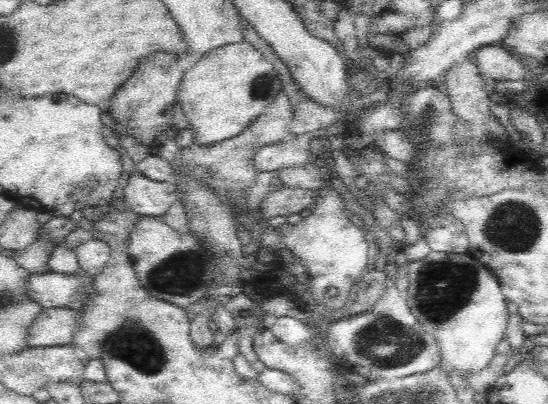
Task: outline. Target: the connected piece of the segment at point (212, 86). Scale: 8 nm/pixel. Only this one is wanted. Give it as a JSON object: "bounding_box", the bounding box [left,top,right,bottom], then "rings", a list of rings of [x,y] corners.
{"bounding_box":[177,41,283,145],"rings":[[[248,41],[226,44],[202,54],[194,59],[194,66],[183,74],[180,82],[177,102],[188,118],[190,129],[194,131],[195,143],[212,145],[233,138],[246,129],[274,101],[282,91],[283,82],[265,55]]]}

